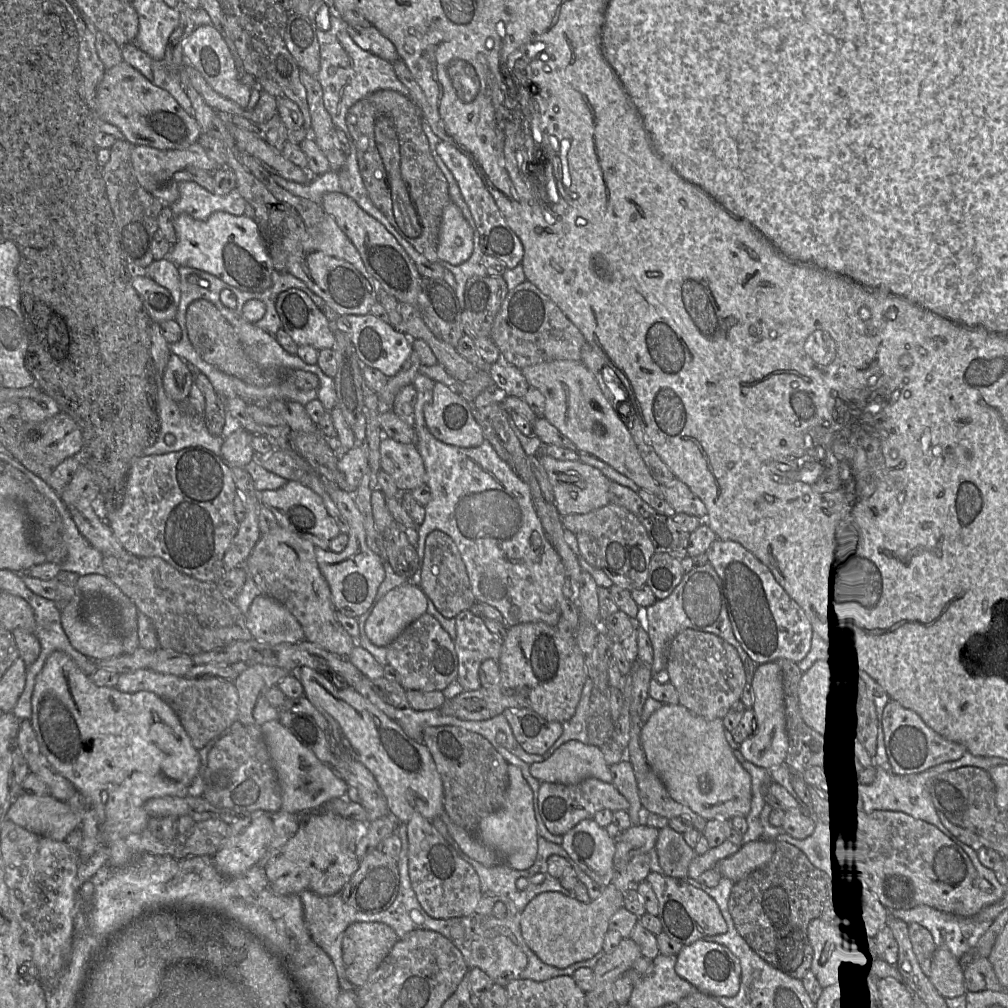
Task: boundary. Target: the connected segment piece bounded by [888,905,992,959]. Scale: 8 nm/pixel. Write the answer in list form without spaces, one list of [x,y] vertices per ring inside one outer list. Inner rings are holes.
[[[927,905],[910,909],[888,910],[905,923],[916,922],[932,935],[936,947],[946,945],[956,958],[961,958],[985,934],[992,921],[956,916]]]

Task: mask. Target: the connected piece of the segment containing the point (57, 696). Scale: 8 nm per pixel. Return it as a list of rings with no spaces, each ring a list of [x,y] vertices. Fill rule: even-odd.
[[[54,651],[46,659],[43,668],[35,678],[35,685],[31,696],[30,723],[35,732],[40,751],[47,758],[53,768],[64,778],[69,780],[85,798],[88,806],[92,808],[99,820],[102,830],[103,844],[109,849],[108,864],[115,868],[122,868],[134,863],[139,857],[139,835],[148,828],[150,819],[144,805],[152,799],[164,796],[184,797],[189,795],[189,788],[198,775],[201,762],[198,750],[193,746],[191,738],[182,726],[174,710],[159,696],[149,691],[125,693],[117,687],[97,686],[90,677],[85,675],[75,661],[63,651]]]

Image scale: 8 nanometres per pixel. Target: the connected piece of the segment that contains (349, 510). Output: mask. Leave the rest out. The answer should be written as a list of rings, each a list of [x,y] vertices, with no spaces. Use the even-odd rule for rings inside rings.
[[[326,482],[326,490],[349,524],[349,541],[340,553],[315,548],[315,557],[318,568],[328,583],[334,608],[344,615],[358,618],[368,610],[384,580],[383,560],[366,544],[363,517],[354,502],[353,494],[340,489],[333,482]]]

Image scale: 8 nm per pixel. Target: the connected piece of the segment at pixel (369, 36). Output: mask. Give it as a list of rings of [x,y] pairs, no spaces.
[[[348,25],[347,32],[362,49],[391,63],[399,60],[394,44],[375,27]]]

